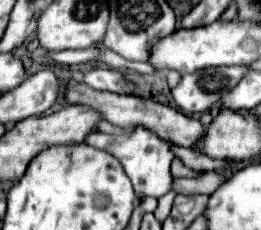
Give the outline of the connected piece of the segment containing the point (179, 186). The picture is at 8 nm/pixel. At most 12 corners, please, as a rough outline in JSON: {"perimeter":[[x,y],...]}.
{"perimeter":[[204,171],[192,179],[174,179],[176,193],[208,193],[224,181],[222,171]]}

